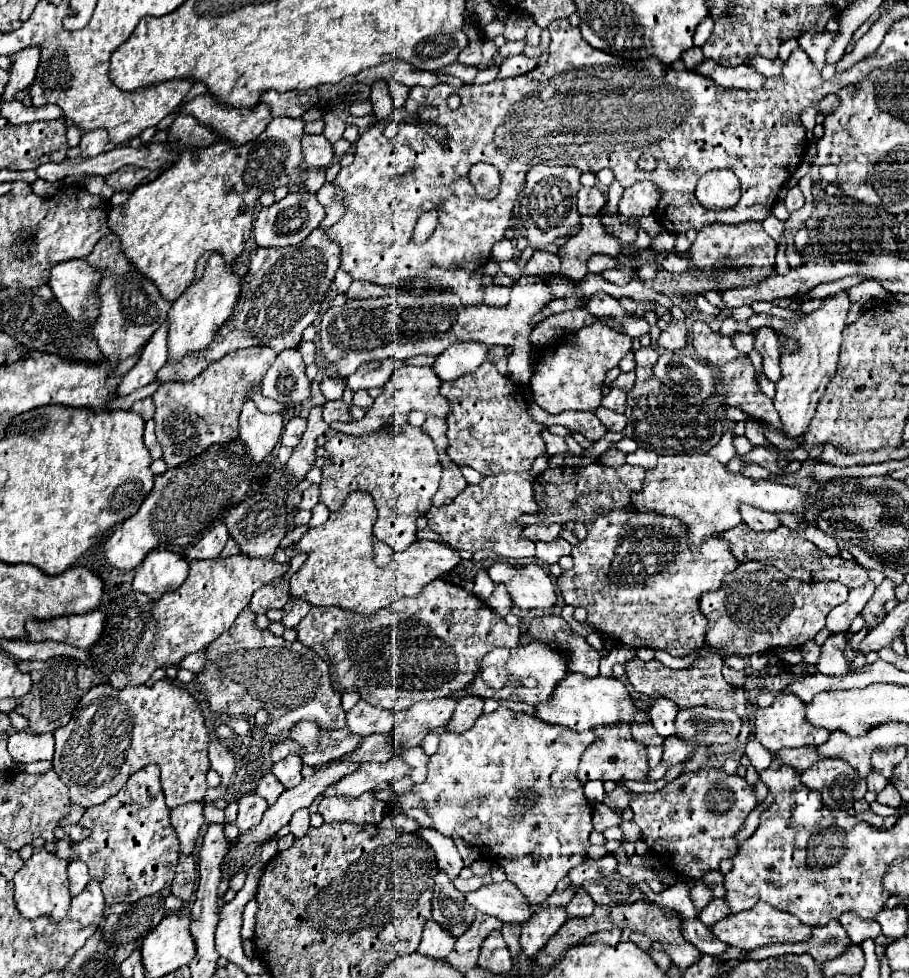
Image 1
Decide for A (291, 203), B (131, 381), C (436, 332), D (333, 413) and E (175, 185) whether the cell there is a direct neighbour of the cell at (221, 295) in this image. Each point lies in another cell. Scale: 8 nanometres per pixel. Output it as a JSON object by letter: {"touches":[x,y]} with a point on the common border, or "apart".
{"A":"apart","B":{"touches":[166,341]},"C":"apart","D":"apart","E":{"touches":[184,290]}}

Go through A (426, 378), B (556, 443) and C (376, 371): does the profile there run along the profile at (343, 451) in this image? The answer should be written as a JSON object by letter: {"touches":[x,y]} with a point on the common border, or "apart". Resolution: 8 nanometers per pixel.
{"A":{"touches":[359,436]},"B":"apart","C":"apart"}

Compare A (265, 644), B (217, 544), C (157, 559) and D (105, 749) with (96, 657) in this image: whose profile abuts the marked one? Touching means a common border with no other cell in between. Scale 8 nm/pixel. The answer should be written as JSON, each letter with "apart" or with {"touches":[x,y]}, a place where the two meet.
{"A":{"touches":[229,627]},"B":{"touches":[203,559]},"C":{"touches":[166,592]},"D":{"touches":[122,686]}}

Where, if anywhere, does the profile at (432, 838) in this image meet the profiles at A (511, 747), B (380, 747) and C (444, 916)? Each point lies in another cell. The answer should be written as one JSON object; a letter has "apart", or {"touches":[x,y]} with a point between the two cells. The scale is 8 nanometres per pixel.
{"A":{"touches":[443,834]},"B":"apart","C":{"touches":[446,874]}}

